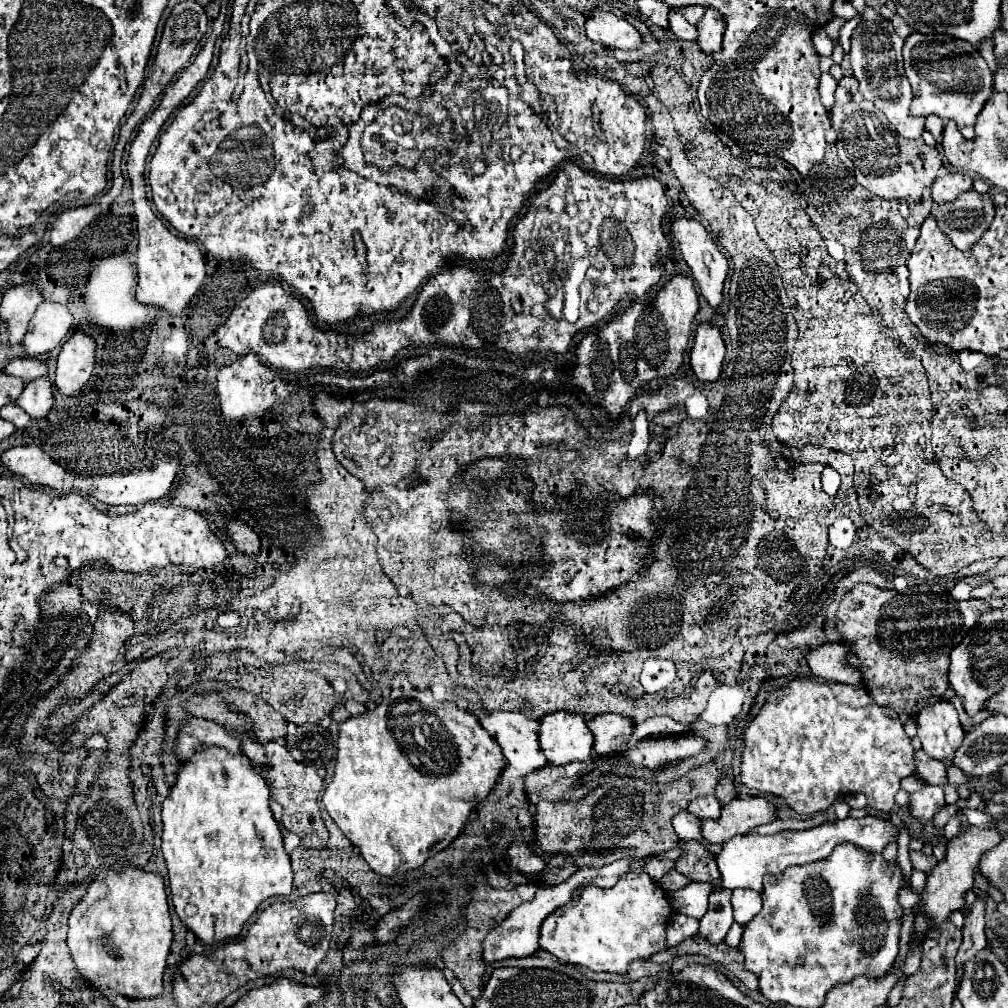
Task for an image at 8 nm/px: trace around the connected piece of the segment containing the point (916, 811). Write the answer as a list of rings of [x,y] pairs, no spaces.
[[[924,786],[920,792],[910,794],[908,812],[920,822],[932,820],[932,816],[944,806],[944,792],[940,786]]]

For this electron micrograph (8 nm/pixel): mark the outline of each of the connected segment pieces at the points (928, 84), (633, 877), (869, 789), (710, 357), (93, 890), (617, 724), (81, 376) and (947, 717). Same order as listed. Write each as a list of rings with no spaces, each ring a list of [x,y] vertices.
[[[914,32],[906,38],[904,44],[904,72],[910,80],[912,86],[912,106],[910,106],[910,116],[940,116],[942,120],[954,120],[962,132],[964,138],[972,140],[976,138],[974,132],[974,124],[976,124],[976,116],[980,114],[980,110],[984,108],[984,104],[990,100],[992,90],[994,90],[994,72],[988,68],[986,60],[980,56],[978,50],[972,48],[970,54],[962,54],[962,56],[950,56],[950,58],[942,58],[942,56],[928,56],[924,58],[922,54],[924,46],[920,44],[920,34]]]
[[[632,870],[612,888],[576,888],[570,902],[556,908],[556,912],[544,920],[538,944],[568,964],[578,964],[594,972],[624,974],[632,960],[646,960],[654,952],[664,950],[668,922],[668,894],[658,882],[650,880],[644,870]]]
[[[792,680],[782,688],[770,688],[762,710],[744,730],[740,782],[752,790],[782,798],[802,816],[826,812],[838,796],[854,792],[862,792],[868,798],[870,808],[890,812],[896,804],[894,796],[900,790],[900,780],[914,770],[914,748],[898,714],[892,712],[892,708],[878,706],[860,686]]]
[[[700,324],[690,350],[690,366],[700,380],[716,380],[720,376],[726,348],[720,330],[714,324]]]
[[[126,868],[122,872],[106,872],[104,876],[96,878],[88,886],[84,898],[80,902],[76,902],[76,906],[72,908],[70,918],[68,918],[68,948],[72,952],[76,968],[90,982],[90,986],[98,988],[100,984],[104,984],[104,986],[108,986],[112,992],[116,992],[120,996],[128,996],[128,998],[156,998],[156,996],[162,994],[162,974],[164,974],[166,960],[168,960],[168,954],[170,954],[170,944],[172,944],[172,920],[170,920],[170,912],[168,912],[168,896],[166,896],[164,880],[162,880],[162,876],[158,876],[154,872],[146,872],[142,868]]]
[[[600,714],[588,722],[588,728],[594,734],[594,750],[600,756],[610,756],[628,744],[634,720],[620,714]]]
[[[74,332],[62,346],[56,368],[56,388],[64,396],[72,396],[82,390],[92,376],[96,364],[96,340],[84,332]]]
[[[940,700],[938,704],[922,708],[916,722],[924,752],[936,760],[952,760],[964,738],[964,728],[952,702]]]

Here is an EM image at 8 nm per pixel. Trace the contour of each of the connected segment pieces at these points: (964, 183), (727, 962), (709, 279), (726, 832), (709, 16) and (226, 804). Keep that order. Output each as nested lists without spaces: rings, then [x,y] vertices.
[[[948,172],[944,176],[938,176],[932,184],[932,198],[934,202],[944,204],[966,190],[972,190],[972,176],[966,172]]]
[[[688,938],[688,940],[684,940],[684,942],[682,942],[680,946],[676,946],[676,948],[658,952],[656,956],[652,956],[650,962],[662,964],[662,962],[668,962],[668,960],[672,960],[672,958],[676,958],[676,956],[682,956],[682,954],[704,956],[704,958],[708,958],[712,964],[716,964],[716,966],[720,966],[720,968],[732,972],[736,978],[740,978],[746,988],[758,990],[756,976],[752,976],[752,972],[748,972],[748,970],[744,968],[744,956],[742,956],[742,952],[736,950],[736,948],[730,948],[730,946],[726,946],[726,944],[714,946],[714,944],[710,944],[710,942],[702,940],[702,938],[700,938],[700,940]]]
[[[676,218],[672,222],[670,230],[676,236],[676,240],[680,242],[682,256],[684,256],[686,264],[690,266],[692,276],[698,282],[702,296],[708,300],[710,306],[718,306],[722,302],[722,286],[724,286],[726,274],[728,274],[728,260],[724,258],[724,254],[718,250],[718,246],[714,244],[714,240],[708,236],[706,228],[698,220],[692,220],[692,218]]]
[[[760,796],[734,798],[722,808],[720,818],[700,820],[702,836],[708,844],[722,844],[736,834],[746,834],[750,828],[776,820],[774,806]]]
[[[708,8],[702,20],[698,22],[698,46],[706,54],[716,54],[722,48],[722,36],[724,36],[724,20],[720,12]]]
[[[200,744],[200,748],[196,748],[194,756],[190,756],[186,762],[182,762],[182,768],[176,772],[176,784],[172,786],[168,798],[162,804],[162,822],[164,822],[162,852],[166,858],[166,866],[168,866],[168,878],[170,878],[174,908],[176,908],[180,920],[186,924],[186,928],[192,930],[206,946],[236,938],[240,934],[242,926],[248,922],[248,918],[256,912],[260,902],[264,902],[270,896],[280,896],[280,894],[288,896],[292,892],[292,864],[290,864],[290,856],[284,850],[278,822],[274,820],[272,810],[270,810],[270,788],[268,788],[266,780],[260,776],[260,772],[250,764],[250,760],[244,754],[230,754],[226,748]]]

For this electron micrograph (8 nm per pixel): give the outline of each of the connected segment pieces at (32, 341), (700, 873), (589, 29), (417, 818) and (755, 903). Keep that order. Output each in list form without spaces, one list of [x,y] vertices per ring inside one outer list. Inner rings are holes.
[[[44,302],[38,306],[34,318],[30,320],[30,328],[22,344],[30,356],[46,354],[66,338],[66,334],[72,330],[72,324],[74,318],[64,304]]]
[[[678,842],[682,854],[676,858],[676,870],[694,882],[720,882],[716,858],[700,842]]]
[[[594,8],[586,18],[586,36],[594,42],[600,42],[608,48],[636,50],[642,42],[638,30],[622,18],[616,18],[610,12]]]
[[[392,688],[376,708],[340,724],[334,778],[322,804],[346,838],[360,848],[370,868],[382,876],[392,876],[422,866],[430,852],[440,852],[452,844],[476,804],[494,788],[504,764],[500,746],[484,732],[474,714],[460,710],[454,702],[434,700],[428,688],[408,692]],[[412,730],[416,736],[410,734]]]
[[[743,888],[732,890],[732,908],[734,908],[734,920],[742,926],[748,924],[762,908],[760,892]]]

